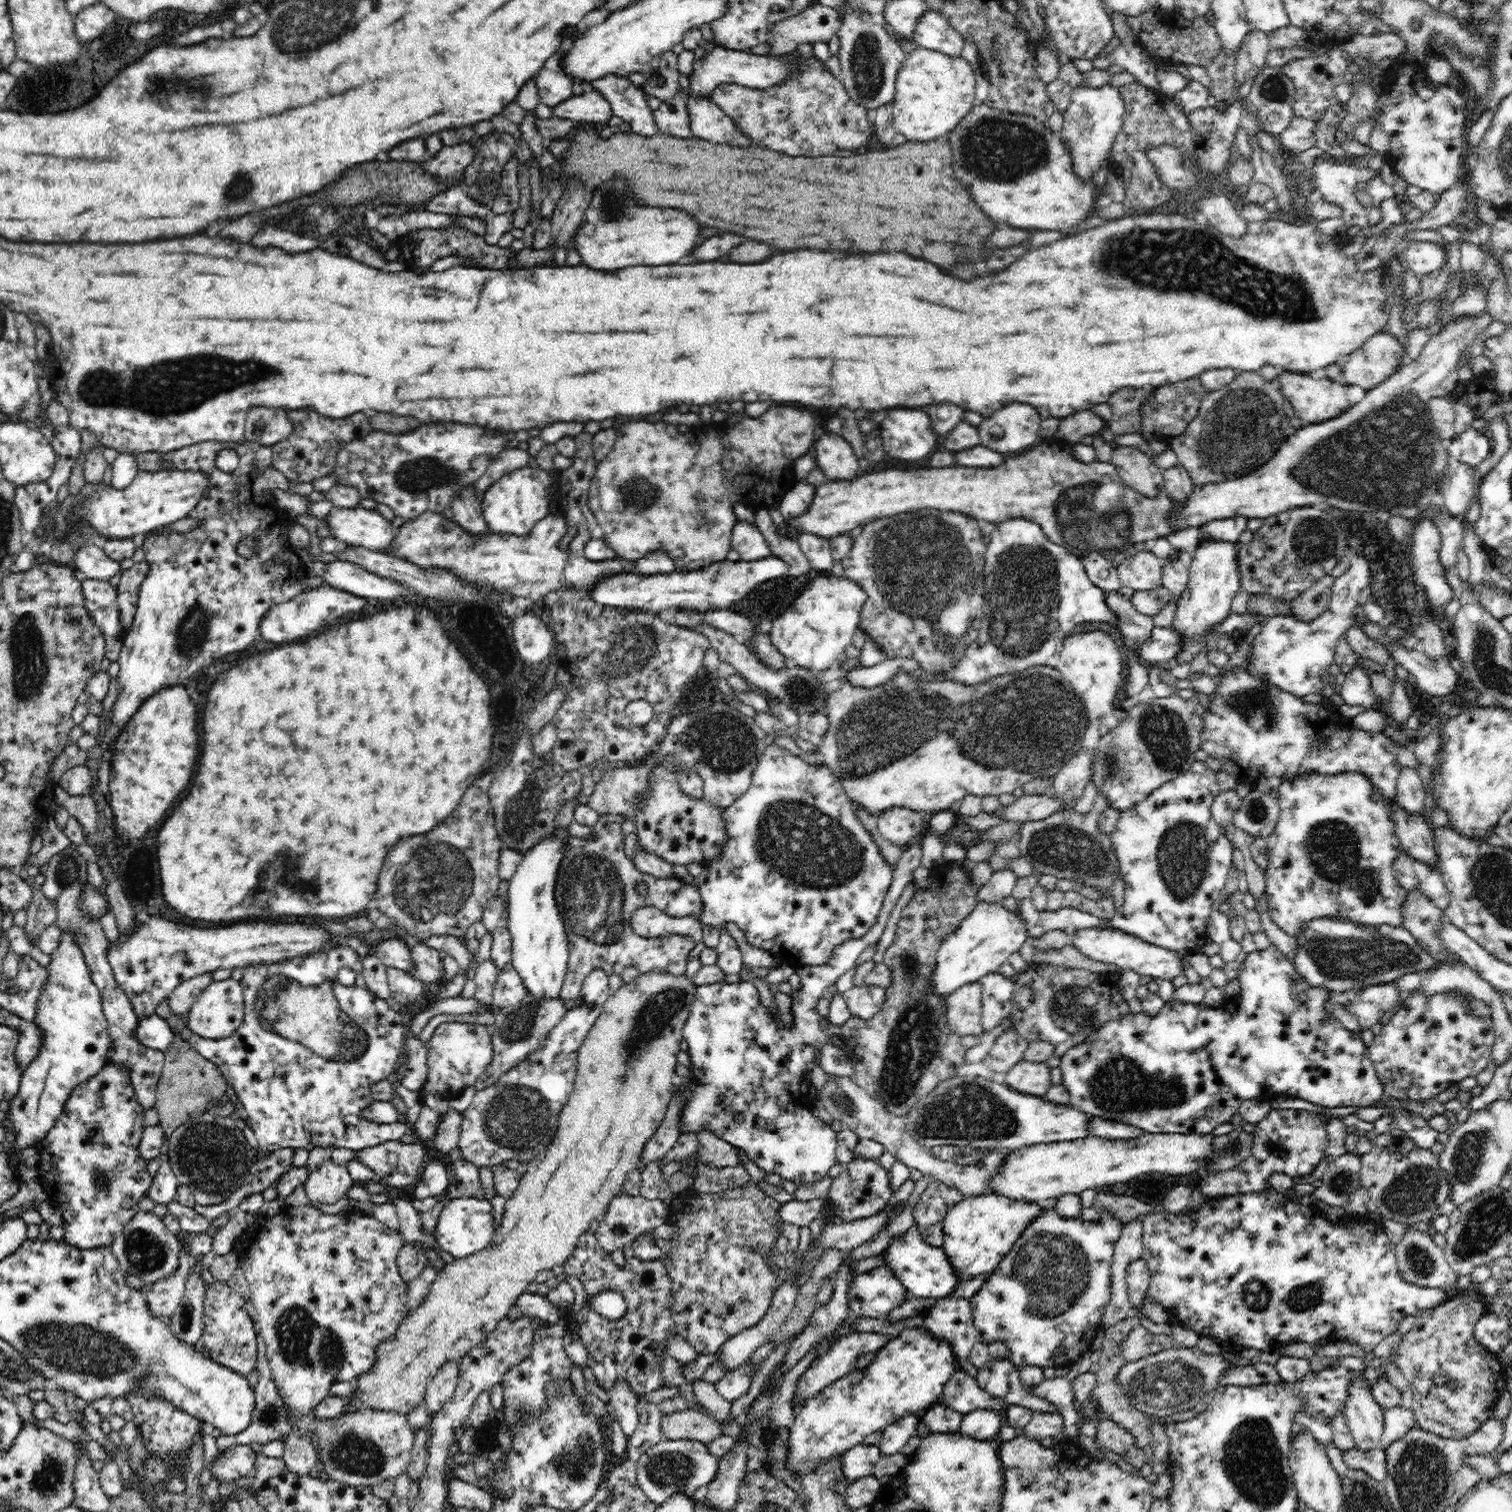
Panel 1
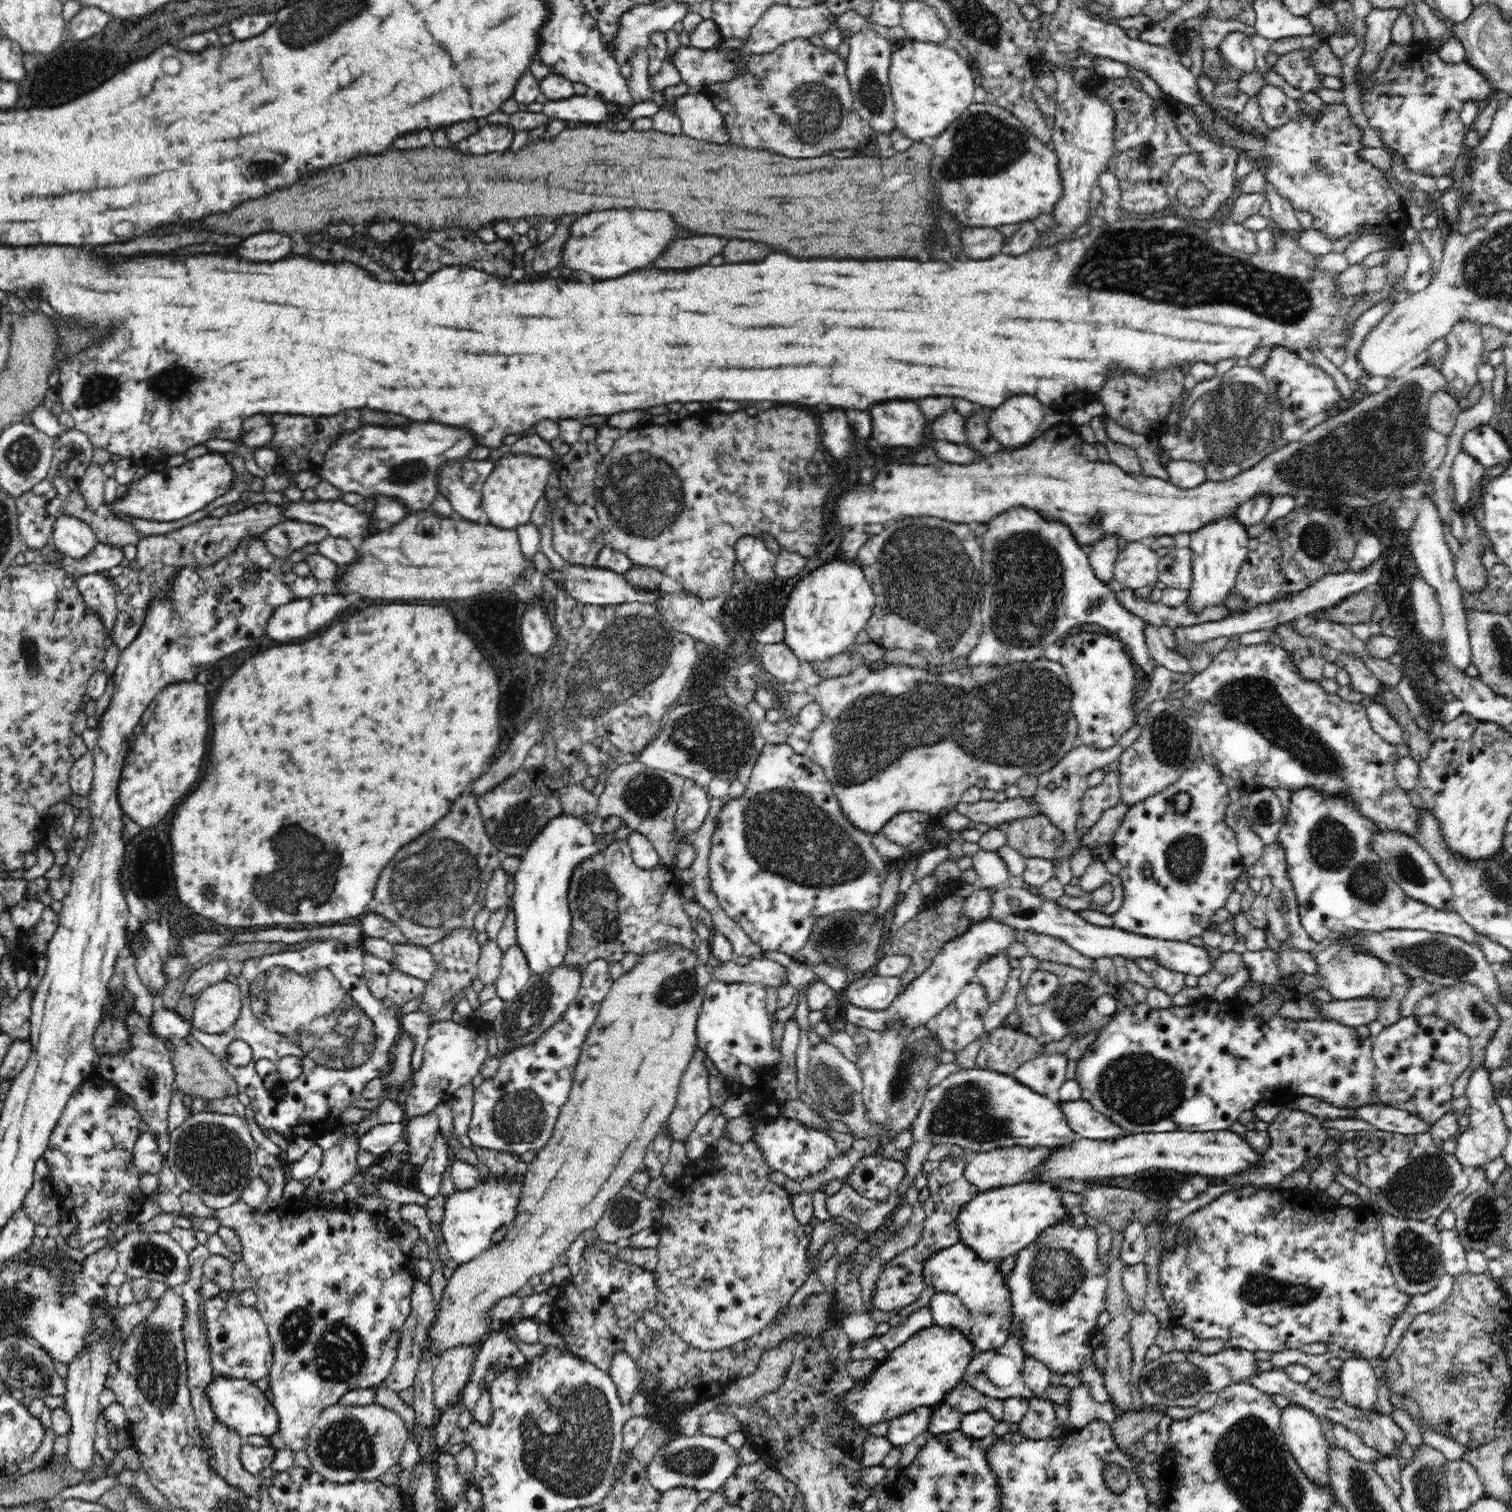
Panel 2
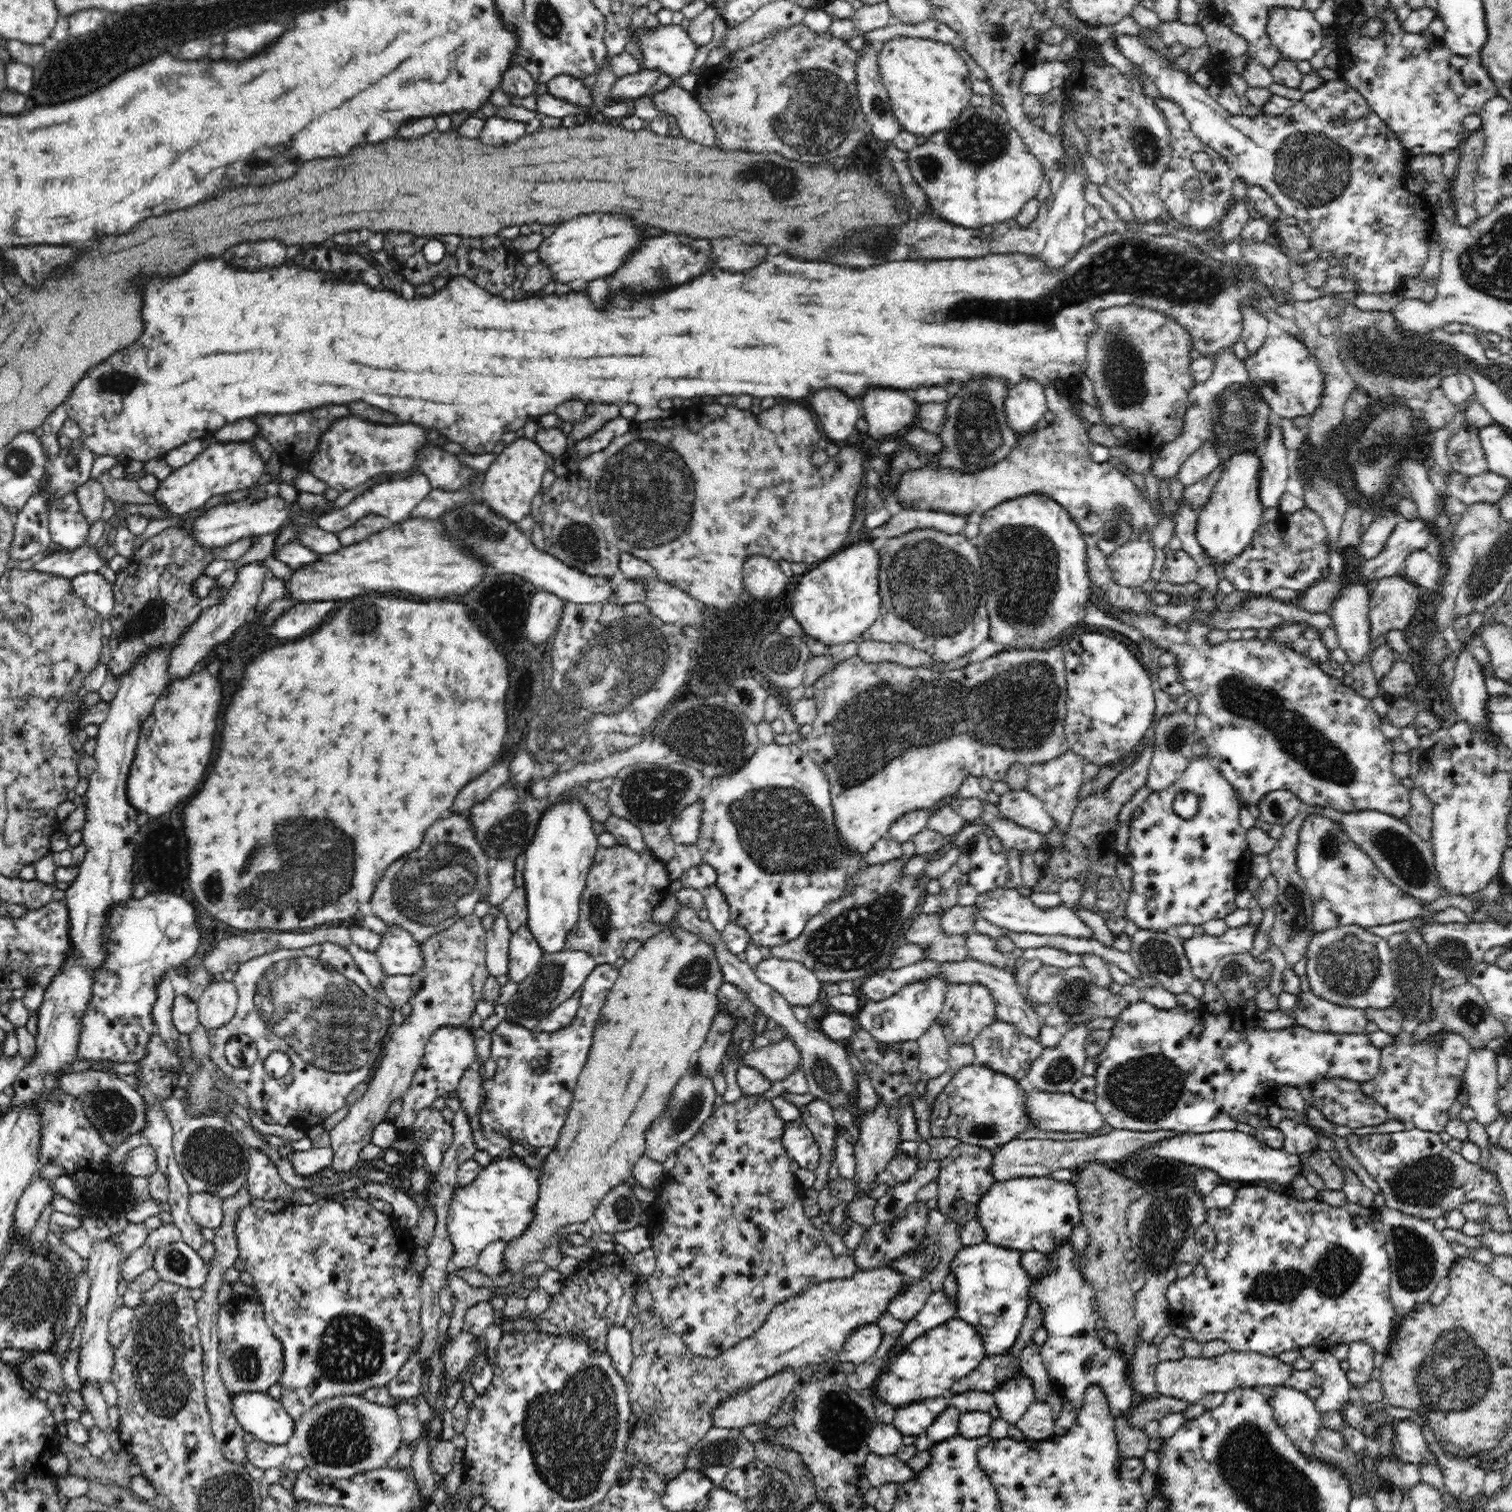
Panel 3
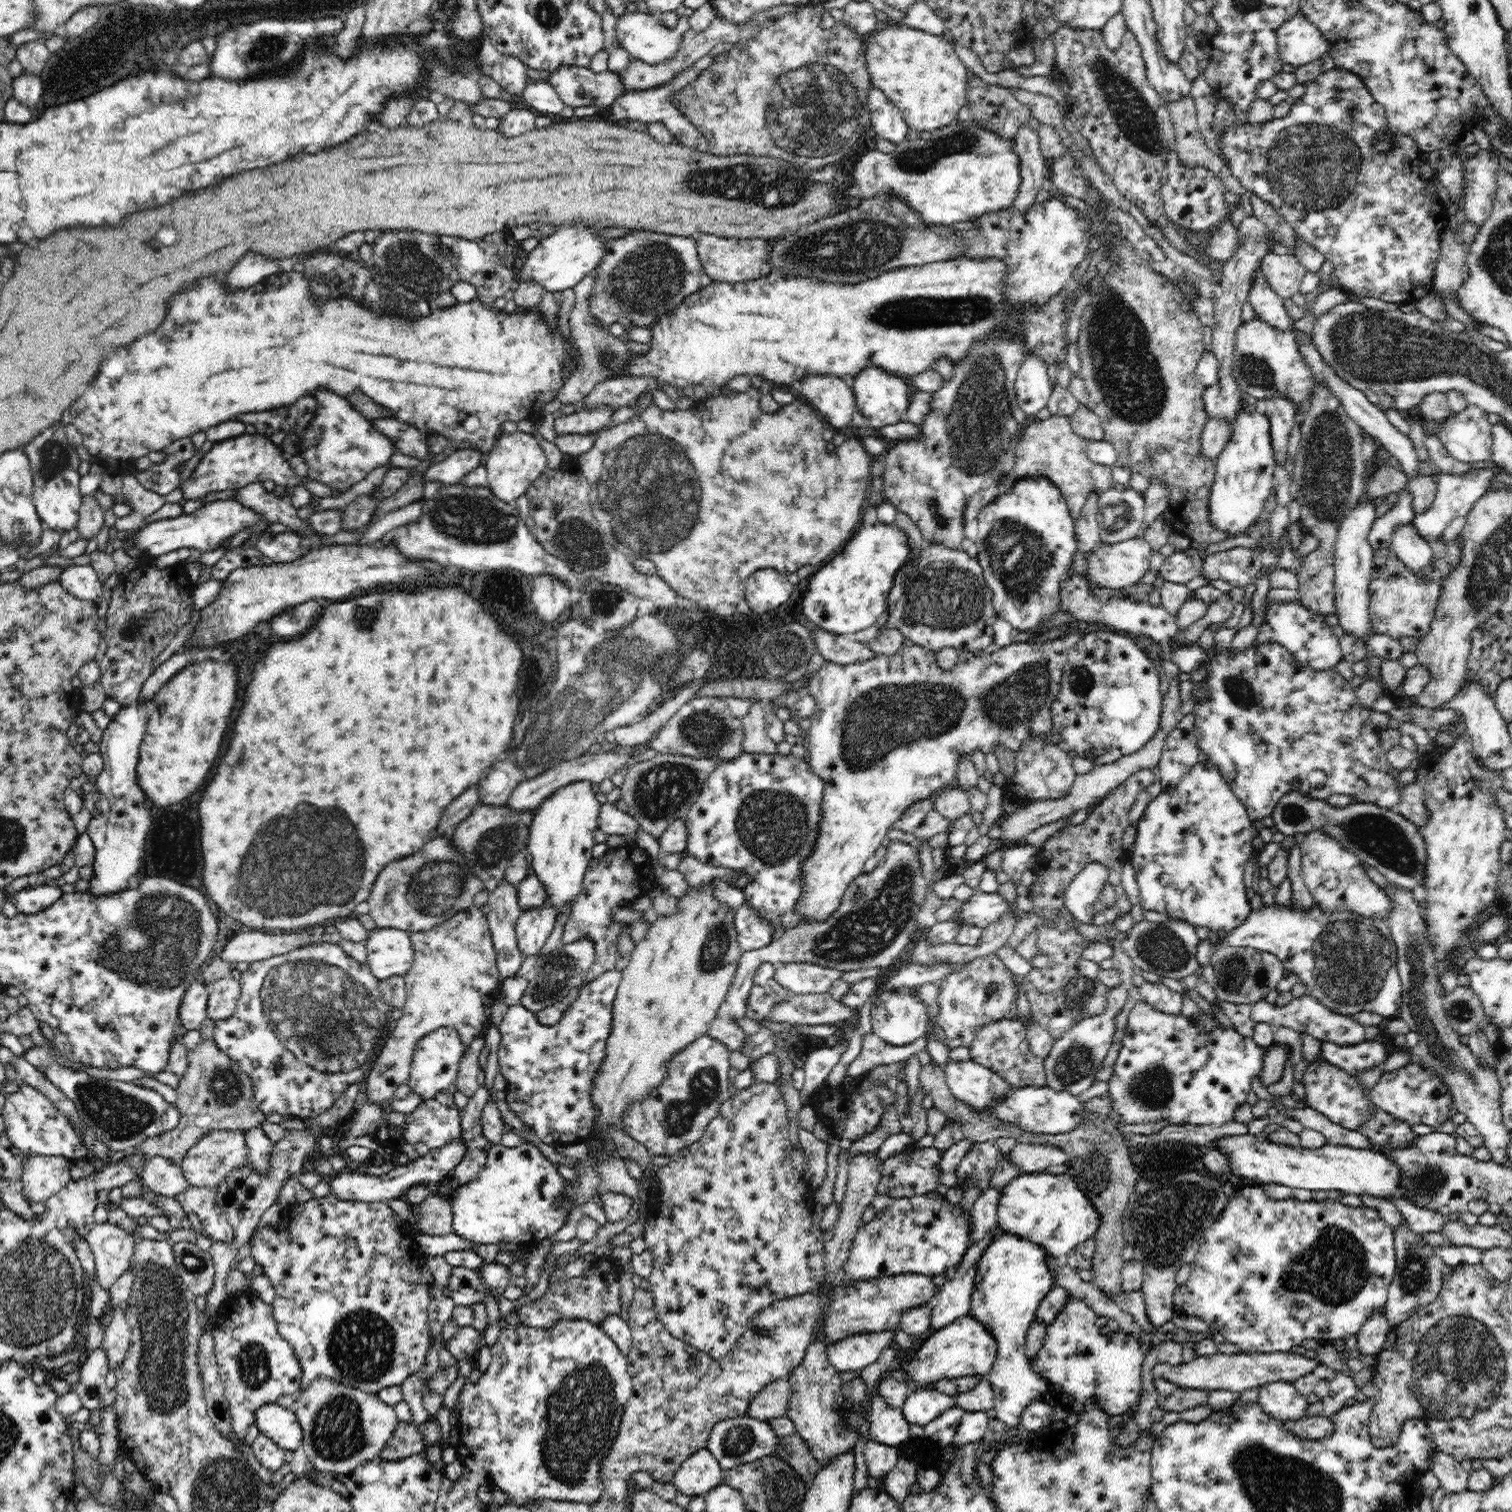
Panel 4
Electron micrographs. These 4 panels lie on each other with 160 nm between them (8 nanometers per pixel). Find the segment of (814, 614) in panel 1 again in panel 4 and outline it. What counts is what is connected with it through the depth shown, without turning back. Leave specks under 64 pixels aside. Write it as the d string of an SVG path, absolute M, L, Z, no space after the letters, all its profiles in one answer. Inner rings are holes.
M867 504L863 511L860 528L848 541L846 547L829 561L822 564L808 580L808 586L801 597L802 614L814 626L832 634L854 634L870 628L886 611L886 600L890 594L894 572L906 562L909 544L904 531L894 525L882 525L877 517L877 505Z

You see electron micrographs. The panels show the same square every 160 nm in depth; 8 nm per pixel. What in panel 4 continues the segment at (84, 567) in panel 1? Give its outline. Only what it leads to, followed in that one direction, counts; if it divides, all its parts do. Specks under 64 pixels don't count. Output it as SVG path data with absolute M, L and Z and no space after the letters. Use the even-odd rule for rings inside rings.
M56 422L40 432L26 446L25 453L30 459L33 470L33 501L36 512L45 528L50 528L59 534L76 529L79 521L83 495L78 487L81 476L78 473L80 459L76 451L77 445L68 440L62 422Z

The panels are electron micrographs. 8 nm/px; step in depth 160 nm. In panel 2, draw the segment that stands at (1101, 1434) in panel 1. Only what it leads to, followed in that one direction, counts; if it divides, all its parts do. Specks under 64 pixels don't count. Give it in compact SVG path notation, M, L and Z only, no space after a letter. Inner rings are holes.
M1150 1409L1145 1411L1135 1410L1129 1413L1121 1413L1121 1416L1110 1424L1110 1433L1120 1447L1120 1451L1129 1457L1127 1450L1131 1444L1141 1440L1142 1436L1152 1430L1156 1430L1160 1419L1165 1416L1162 1409Z

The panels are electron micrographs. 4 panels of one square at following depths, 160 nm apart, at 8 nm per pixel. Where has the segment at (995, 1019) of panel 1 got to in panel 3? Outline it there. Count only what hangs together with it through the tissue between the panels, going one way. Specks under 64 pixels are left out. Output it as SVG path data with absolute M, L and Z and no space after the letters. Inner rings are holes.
M968 933L967 949L970 959L976 959L982 963L988 963L998 969L1009 970L1014 960L1008 953L1000 952L996 941L988 935L980 933Z

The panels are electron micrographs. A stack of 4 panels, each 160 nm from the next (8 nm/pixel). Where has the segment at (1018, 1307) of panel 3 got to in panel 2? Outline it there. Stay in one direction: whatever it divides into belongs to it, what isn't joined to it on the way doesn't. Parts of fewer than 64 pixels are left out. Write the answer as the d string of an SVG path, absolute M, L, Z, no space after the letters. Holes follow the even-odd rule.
M955 1243L934 1252L922 1266L925 1287L930 1287L934 1294L958 1296L964 1303L973 1322L970 1339L982 1351L1000 1348L1010 1336L1010 1292L1005 1287L1005 1277L1002 1277L997 1264L979 1262L968 1246Z

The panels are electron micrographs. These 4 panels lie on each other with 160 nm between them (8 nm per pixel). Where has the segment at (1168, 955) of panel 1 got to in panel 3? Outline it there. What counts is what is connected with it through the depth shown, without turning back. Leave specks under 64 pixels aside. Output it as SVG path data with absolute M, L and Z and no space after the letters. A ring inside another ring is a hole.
M998 888L986 894L979 894L975 900L982 918L996 926L1007 928L1012 932L1023 932L1026 934L1044 934L1048 936L1068 936L1070 938L1096 940L1092 929L1084 923L1076 910L1066 907L1064 904L1042 908L1036 906L1028 895L1018 893L1017 889ZM1244 925L1229 928L1221 936L1204 934L1182 939L1182 949L1195 978L1209 980L1221 958L1229 954L1248 953L1252 948L1254 930L1256 927Z

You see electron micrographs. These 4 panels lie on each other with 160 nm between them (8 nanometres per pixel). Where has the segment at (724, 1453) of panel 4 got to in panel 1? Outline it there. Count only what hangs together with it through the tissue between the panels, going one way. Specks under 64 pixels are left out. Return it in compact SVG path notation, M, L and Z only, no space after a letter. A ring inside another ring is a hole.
M678 1439L666 1440L646 1450L637 1460L638 1485L647 1498L656 1506L662 1506L672 1495L682 1493L692 1496L696 1488L712 1482L718 1470L718 1457L708 1453L706 1445L700 1441Z

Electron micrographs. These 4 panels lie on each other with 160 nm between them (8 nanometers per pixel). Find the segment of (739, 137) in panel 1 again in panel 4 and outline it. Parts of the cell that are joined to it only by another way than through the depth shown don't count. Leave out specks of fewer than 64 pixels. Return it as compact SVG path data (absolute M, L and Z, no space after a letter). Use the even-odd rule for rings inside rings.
M730 43L717 44L706 56L698 60L692 68L682 70L682 72L679 72L671 81L656 86L653 89L627 91L611 104L610 110L612 110L614 118L618 118L622 123L624 120L637 120L640 123L644 122L644 124L648 125L652 122L661 122L675 136L678 143L684 144L684 146L698 148L699 150L707 150L709 142L704 136L704 133L697 126L694 126L694 124L689 121L689 118L681 112L673 98L678 91L688 86L688 84L695 82L695 78L701 71L710 68L720 54L733 49L734 45Z

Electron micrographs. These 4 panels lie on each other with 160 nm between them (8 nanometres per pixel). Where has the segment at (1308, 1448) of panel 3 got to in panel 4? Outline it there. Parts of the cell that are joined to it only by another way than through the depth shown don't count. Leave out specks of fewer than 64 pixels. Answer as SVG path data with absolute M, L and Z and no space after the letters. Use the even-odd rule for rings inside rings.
M1278 1381L1259 1387L1257 1402L1262 1410L1278 1421L1299 1421L1307 1416L1310 1398L1289 1382Z

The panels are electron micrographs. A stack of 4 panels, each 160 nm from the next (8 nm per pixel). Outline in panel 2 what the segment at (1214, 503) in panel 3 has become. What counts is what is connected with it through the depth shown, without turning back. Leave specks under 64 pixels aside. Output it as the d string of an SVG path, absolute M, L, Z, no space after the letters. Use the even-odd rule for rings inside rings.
M1222 517L1201 529L1188 534L1188 548L1192 555L1192 584L1188 588L1186 607L1199 615L1212 607L1224 607L1228 596L1234 592L1237 574L1246 560L1251 540L1247 528L1234 517Z

